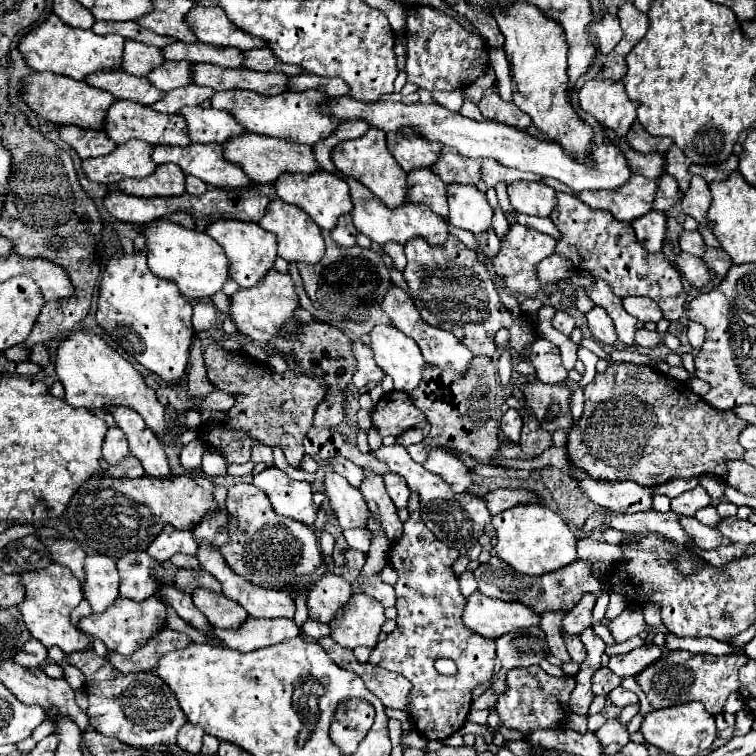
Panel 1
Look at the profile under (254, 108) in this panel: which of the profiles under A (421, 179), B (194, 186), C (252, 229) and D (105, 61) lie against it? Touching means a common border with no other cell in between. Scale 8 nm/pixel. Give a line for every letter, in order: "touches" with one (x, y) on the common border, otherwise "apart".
A: apart
B: apart
C: apart
D: apart

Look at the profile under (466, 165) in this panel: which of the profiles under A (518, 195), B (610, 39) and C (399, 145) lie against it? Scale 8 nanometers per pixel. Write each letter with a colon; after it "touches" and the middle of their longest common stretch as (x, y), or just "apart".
A: apart
B: apart
C: touches (437, 157)

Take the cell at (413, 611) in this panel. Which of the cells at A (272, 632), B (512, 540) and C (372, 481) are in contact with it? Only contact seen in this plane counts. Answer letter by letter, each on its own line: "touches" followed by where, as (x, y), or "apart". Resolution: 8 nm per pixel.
A: apart
B: apart
C: touches (400, 534)

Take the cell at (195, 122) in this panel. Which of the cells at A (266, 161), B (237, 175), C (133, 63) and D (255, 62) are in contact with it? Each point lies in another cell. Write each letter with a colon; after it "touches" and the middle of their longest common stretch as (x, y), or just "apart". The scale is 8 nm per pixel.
A: touches (232, 137)
B: touches (206, 143)
C: apart
D: apart

